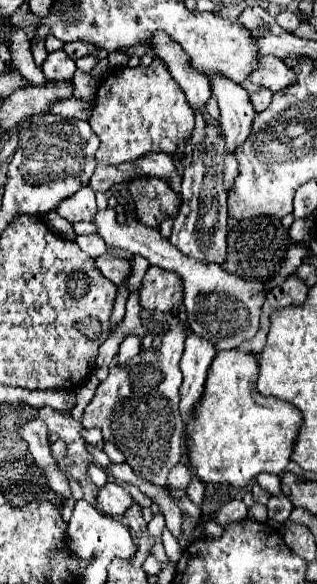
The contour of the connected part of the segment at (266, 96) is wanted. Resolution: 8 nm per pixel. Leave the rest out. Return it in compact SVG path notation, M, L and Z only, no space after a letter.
M261 88L261 90L255 92L255 94L251 94L251 102L253 102L253 106L255 106L257 112L267 110L271 98L273 98L273 92L269 92L269 90L265 90L265 88Z

